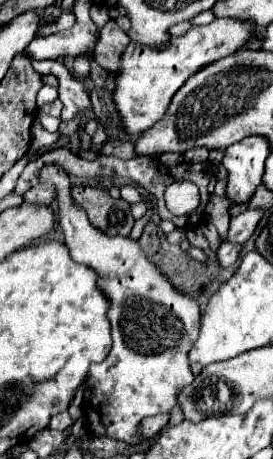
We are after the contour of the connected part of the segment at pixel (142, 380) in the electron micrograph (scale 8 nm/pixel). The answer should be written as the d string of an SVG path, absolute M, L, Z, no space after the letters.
M44 165L36 177L40 183L52 183L56 187L56 217L70 255L76 263L84 263L98 273L100 289L110 299L108 319L112 323L114 345L110 355L88 371L86 383L92 387L92 399L88 403L90 415L86 415L92 425L88 429L94 435L140 443L142 439L138 439L136 431L140 421L150 415L168 413L176 405L176 391L194 379L188 351L198 339L198 303L168 285L134 239L108 237L96 229L86 211L72 199L70 177L60 165Z

